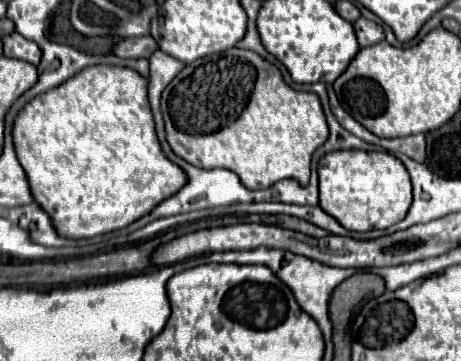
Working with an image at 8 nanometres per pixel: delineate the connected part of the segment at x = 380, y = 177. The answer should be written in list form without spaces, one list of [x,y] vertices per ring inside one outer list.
[[[328,152],[318,162],[318,180],[322,210],[352,232],[368,232],[374,228],[386,230],[392,224],[404,220],[410,208],[412,184],[408,172],[404,164],[388,152]]]

